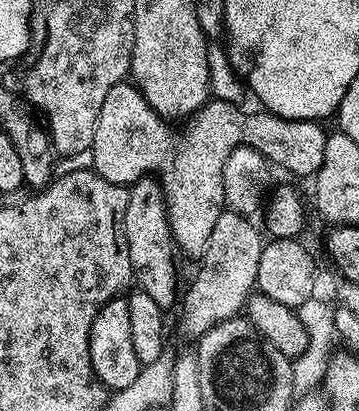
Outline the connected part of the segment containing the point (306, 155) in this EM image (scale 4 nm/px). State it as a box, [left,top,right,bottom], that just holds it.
[91,82,329,257]

